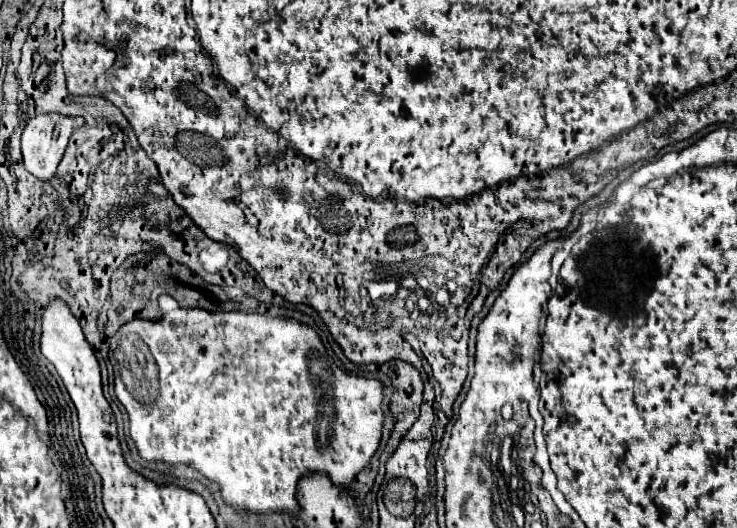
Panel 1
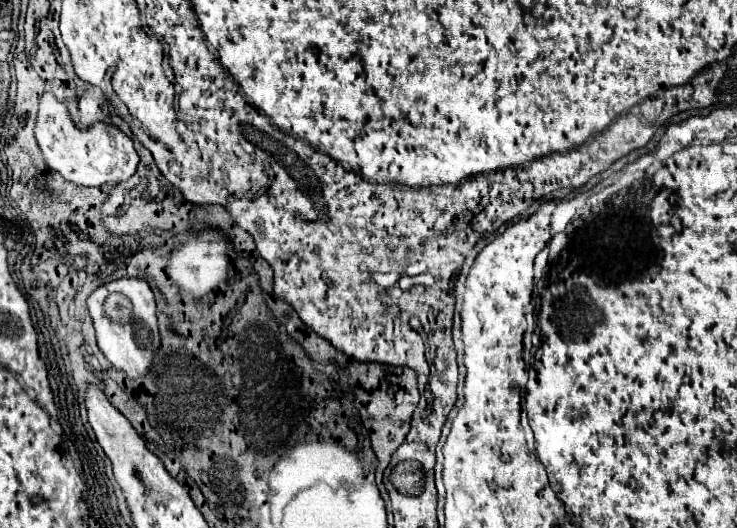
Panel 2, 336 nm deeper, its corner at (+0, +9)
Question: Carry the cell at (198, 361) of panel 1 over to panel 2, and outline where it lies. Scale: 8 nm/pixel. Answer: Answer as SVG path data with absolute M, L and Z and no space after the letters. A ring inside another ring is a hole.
M118 278L112 282L106 282L102 286L98 286L90 298L88 298L88 310L90 316L94 320L94 328L96 328L96 340L100 350L104 352L104 356L108 358L108 362L112 362L114 368L120 368L122 372L126 372L130 378L138 378L142 374L148 372L150 358L152 352L158 348L160 344L160 336L158 336L158 328L156 328L156 320L152 318L152 290L150 286L142 280L142 278ZM112 292L120 292L124 294L130 304L132 304L132 318L128 322L114 322L106 316L104 312L104 300L108 298L108 294Z

